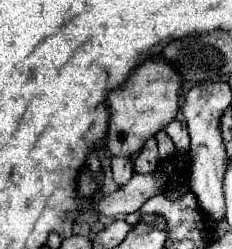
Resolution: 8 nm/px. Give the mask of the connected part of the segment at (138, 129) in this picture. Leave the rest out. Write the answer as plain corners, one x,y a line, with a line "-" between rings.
149,59
135,67
127,81
109,91
107,109
109,109
109,131
105,143
105,155
115,157
133,157
147,137
153,137
165,125
169,125
179,111
179,93
181,93
181,77
177,71
167,65
163,59

